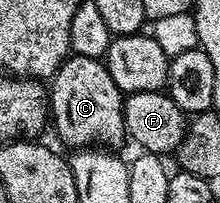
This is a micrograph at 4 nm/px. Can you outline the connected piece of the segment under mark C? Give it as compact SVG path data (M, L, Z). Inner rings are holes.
M69 55L58 67L58 73L48 84L48 112L52 117L52 128L70 147L70 150L105 146L114 150L121 140L127 139L124 118L124 94L112 82L102 60Z

